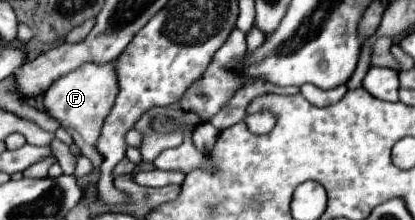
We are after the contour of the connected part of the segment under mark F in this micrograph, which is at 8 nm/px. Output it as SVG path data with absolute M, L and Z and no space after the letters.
M115 62L109 64L83 64L81 68L69 72L61 80L57 80L45 94L43 94L43 106L45 112L59 122L61 128L65 128L75 144L81 148L83 156L91 158L93 168L99 170L101 156L95 148L97 136L101 134L101 126L105 116L109 114L109 108L113 106L113 100L117 96L117 76L115 76Z

